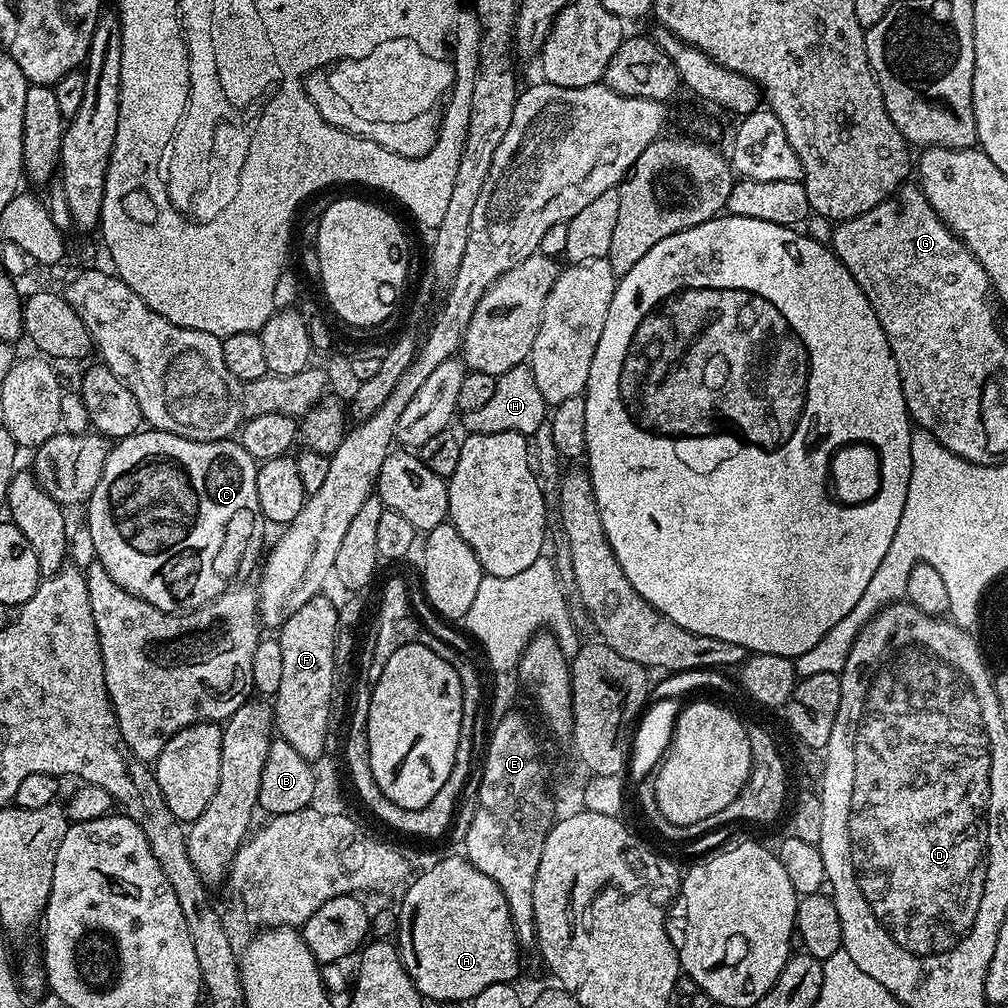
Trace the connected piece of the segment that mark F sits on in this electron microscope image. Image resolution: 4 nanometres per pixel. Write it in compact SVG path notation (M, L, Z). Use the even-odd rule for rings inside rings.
M314 596L291 614L278 629L282 648L282 682L278 685L272 704L274 728L279 739L290 742L290 746L294 746L294 750L298 750L298 754L302 754L302 758L309 762L316 762L328 744L328 723L332 720L332 691L336 688L336 632L340 628L340 614L337 605L332 605L325 596Z

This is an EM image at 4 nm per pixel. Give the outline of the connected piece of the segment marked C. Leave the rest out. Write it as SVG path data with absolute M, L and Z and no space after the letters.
M141 430L127 436L124 440L115 441L111 445L106 466L102 470L102 478L98 478L98 486L94 486L94 494L86 501L88 508L88 536L92 539L92 548L96 551L95 559L104 567L106 574L122 586L130 594L150 602L150 606L158 606L163 612L186 612L202 607L206 602L218 598L237 581L244 582L252 571L258 568L261 559L260 547L264 544L264 528L266 521L258 506L258 482L256 481L257 461L235 439L220 441L191 441L190 438L179 437L178 434L155 430Z

